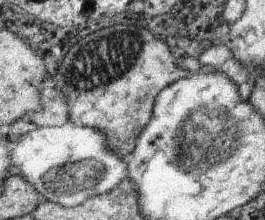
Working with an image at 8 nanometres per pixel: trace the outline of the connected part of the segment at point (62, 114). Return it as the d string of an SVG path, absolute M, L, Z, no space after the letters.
M55 88L41 90L41 99L45 106L40 111L30 114L29 120L41 127L55 127L57 124L69 122L69 108L65 104L65 96Z

